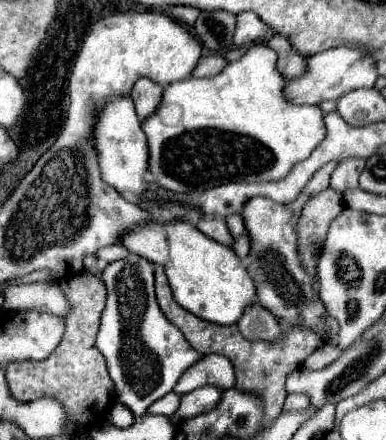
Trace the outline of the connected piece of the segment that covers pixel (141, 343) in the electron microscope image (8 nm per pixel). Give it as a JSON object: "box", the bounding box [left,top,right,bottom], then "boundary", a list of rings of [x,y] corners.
{"box":[97,253,201,417],"boundary":[[[129,253],[125,259],[113,261],[103,269],[103,281],[107,285],[107,305],[97,331],[97,347],[107,361],[117,399],[141,417],[153,401],[175,387],[177,379],[201,355],[189,347],[183,333],[161,313],[153,291],[151,261]]]}

